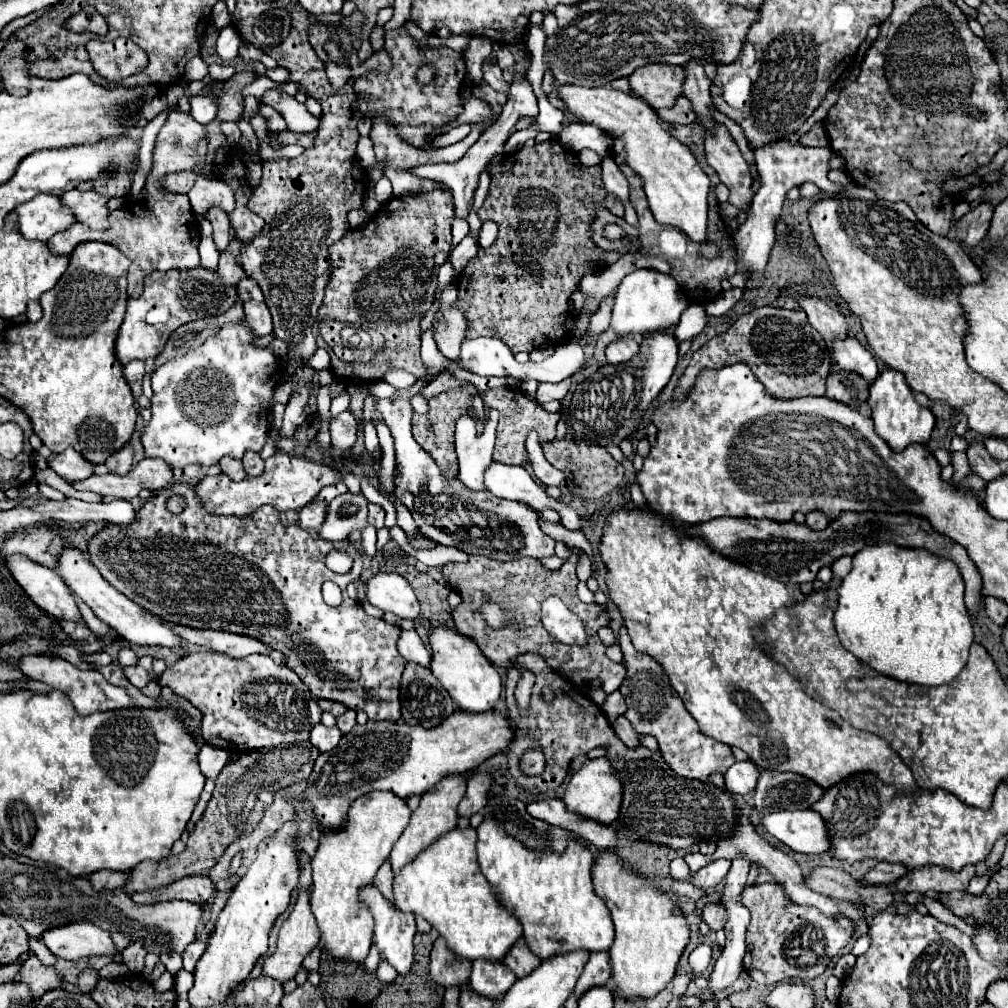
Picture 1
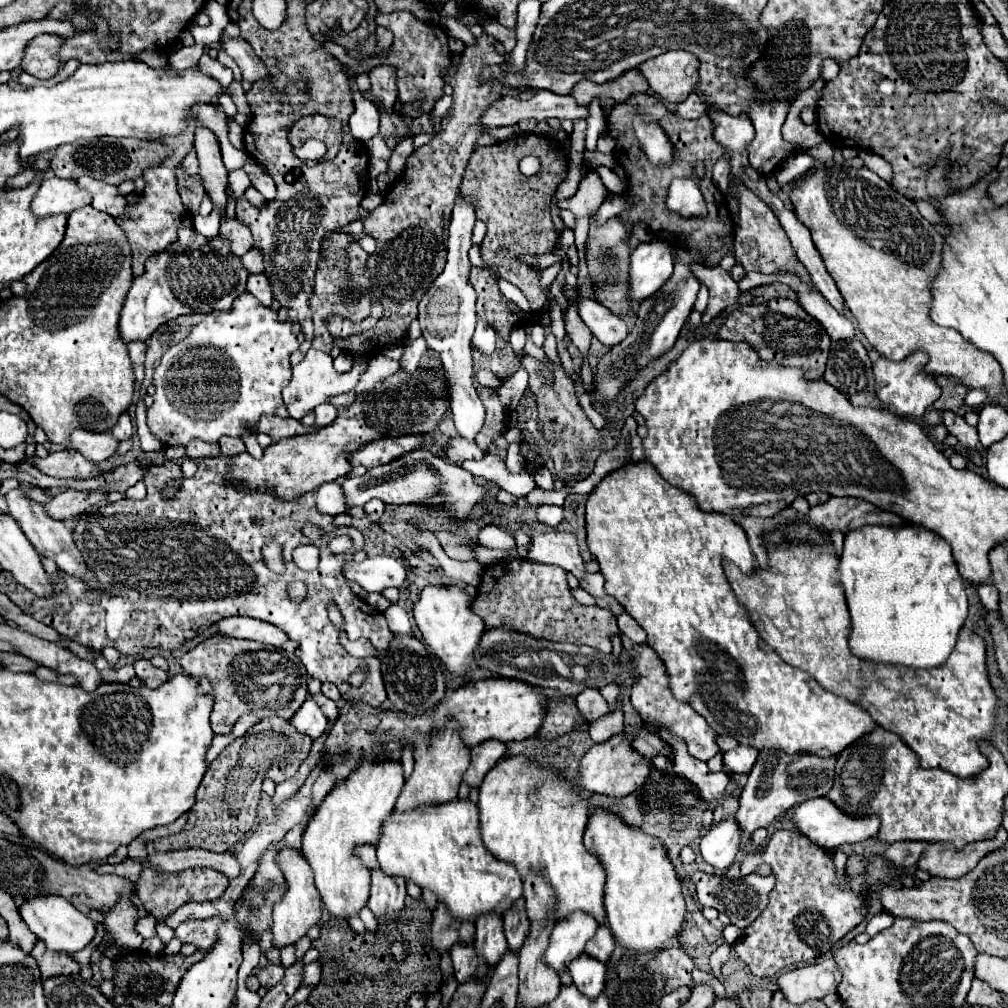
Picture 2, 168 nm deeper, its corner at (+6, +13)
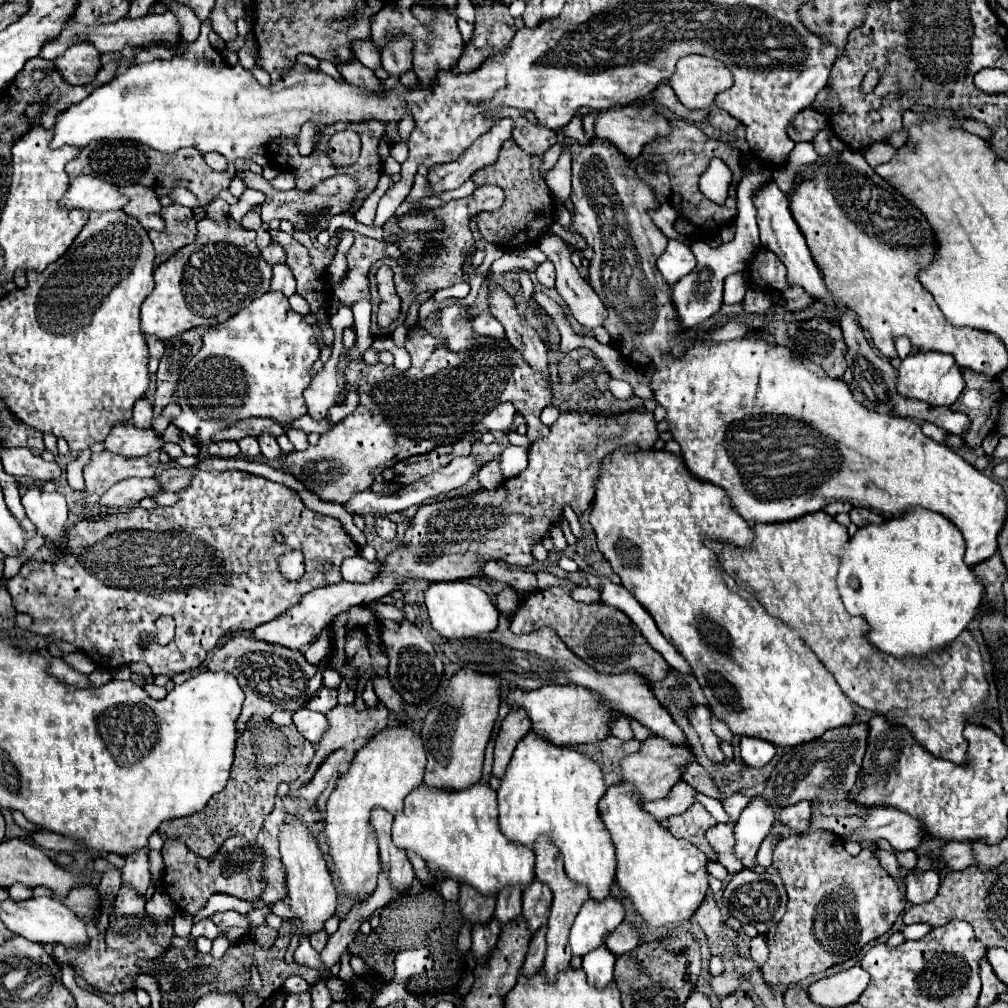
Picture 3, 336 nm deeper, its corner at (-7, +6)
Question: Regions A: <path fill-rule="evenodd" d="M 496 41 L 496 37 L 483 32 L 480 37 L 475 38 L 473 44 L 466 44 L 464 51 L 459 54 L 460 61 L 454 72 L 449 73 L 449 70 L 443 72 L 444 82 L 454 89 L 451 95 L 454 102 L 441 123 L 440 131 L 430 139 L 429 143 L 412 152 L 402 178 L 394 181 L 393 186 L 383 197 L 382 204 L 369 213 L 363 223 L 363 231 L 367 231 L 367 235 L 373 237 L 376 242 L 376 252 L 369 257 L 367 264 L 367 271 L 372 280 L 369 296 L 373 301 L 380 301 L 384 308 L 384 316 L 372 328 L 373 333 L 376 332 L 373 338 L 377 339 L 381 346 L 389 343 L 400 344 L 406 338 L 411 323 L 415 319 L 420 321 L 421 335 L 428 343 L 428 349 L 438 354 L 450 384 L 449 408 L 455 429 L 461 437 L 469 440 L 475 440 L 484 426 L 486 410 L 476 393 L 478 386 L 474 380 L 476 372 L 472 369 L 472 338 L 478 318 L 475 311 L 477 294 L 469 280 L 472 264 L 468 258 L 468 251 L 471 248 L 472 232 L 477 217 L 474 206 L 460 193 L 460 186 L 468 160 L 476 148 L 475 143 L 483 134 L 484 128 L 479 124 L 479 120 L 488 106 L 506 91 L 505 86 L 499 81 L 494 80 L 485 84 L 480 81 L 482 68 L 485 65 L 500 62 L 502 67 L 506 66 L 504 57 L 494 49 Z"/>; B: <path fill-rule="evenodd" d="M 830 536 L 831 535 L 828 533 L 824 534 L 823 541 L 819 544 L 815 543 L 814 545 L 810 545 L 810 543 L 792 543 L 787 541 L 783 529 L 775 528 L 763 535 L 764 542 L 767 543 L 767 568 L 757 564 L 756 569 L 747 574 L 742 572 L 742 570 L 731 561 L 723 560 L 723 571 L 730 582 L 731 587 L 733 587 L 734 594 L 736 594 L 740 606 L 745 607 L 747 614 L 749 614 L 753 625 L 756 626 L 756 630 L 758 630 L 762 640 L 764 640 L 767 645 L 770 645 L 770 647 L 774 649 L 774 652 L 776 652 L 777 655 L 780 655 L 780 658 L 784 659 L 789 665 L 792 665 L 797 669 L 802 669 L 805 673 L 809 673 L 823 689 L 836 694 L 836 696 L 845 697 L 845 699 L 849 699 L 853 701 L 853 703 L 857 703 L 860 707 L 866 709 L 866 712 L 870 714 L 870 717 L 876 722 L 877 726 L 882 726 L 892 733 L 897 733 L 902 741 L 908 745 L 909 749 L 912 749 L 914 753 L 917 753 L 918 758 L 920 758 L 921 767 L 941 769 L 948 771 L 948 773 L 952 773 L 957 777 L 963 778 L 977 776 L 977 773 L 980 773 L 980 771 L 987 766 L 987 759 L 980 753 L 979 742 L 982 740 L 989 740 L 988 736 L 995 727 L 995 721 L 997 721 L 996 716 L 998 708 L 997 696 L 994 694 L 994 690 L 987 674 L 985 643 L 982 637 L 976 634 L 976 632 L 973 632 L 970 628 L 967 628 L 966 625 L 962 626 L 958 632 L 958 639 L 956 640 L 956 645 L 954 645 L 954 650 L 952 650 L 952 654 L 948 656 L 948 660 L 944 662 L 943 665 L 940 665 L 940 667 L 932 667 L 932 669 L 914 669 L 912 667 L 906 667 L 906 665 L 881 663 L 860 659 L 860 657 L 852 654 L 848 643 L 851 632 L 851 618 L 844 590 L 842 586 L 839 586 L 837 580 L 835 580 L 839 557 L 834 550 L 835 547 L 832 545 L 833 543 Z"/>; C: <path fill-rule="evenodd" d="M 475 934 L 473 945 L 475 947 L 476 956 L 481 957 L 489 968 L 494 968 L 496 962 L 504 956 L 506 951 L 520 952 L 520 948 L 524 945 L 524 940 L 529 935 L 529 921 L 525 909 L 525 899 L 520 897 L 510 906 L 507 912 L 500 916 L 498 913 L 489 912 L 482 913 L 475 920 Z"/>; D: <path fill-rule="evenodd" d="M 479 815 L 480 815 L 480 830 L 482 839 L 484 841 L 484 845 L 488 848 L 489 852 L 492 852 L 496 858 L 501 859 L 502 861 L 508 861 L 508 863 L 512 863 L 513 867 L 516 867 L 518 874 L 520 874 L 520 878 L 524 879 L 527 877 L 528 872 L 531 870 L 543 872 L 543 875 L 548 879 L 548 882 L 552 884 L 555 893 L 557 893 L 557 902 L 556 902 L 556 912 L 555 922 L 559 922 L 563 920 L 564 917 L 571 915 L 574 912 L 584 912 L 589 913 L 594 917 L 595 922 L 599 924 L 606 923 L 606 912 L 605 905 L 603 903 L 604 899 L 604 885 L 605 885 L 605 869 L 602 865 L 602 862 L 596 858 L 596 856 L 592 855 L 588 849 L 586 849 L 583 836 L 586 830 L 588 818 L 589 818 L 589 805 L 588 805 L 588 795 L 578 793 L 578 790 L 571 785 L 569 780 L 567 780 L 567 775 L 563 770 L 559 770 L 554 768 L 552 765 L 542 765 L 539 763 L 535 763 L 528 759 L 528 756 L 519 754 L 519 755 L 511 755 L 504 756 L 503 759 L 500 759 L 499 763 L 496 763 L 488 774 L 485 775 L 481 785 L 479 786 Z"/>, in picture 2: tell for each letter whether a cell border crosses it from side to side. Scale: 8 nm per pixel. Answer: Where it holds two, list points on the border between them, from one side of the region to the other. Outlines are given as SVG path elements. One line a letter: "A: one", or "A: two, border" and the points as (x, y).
A: two, border (459, 192), (451, 210), (444, 266), (420, 298), (417, 318)
B: one
C: two, border (503, 916), (503, 933), (508, 949)
D: one

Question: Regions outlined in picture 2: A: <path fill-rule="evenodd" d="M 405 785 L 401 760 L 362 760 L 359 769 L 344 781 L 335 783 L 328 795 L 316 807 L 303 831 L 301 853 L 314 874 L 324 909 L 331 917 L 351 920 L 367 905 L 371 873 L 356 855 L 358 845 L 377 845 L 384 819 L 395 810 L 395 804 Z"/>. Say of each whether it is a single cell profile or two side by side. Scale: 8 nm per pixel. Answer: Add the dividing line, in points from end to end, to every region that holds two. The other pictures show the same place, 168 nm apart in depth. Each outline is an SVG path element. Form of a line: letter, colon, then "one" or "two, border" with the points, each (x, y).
A: one

